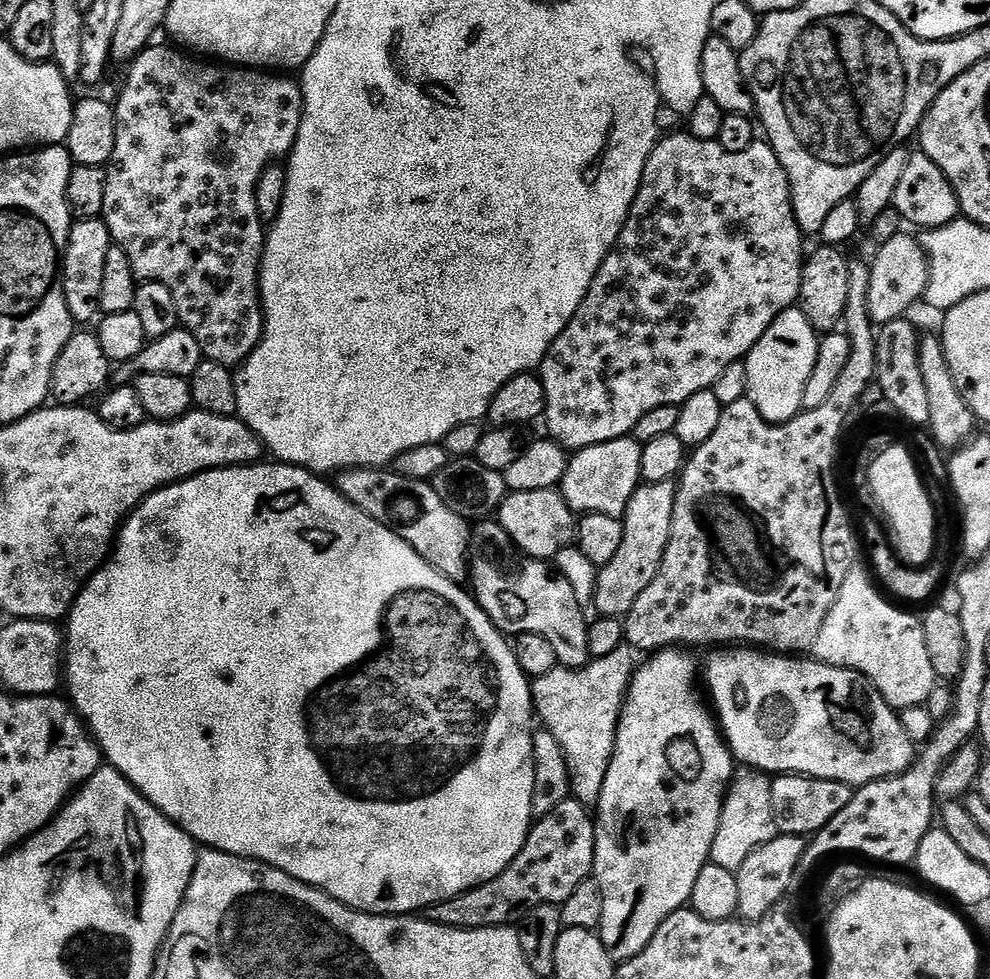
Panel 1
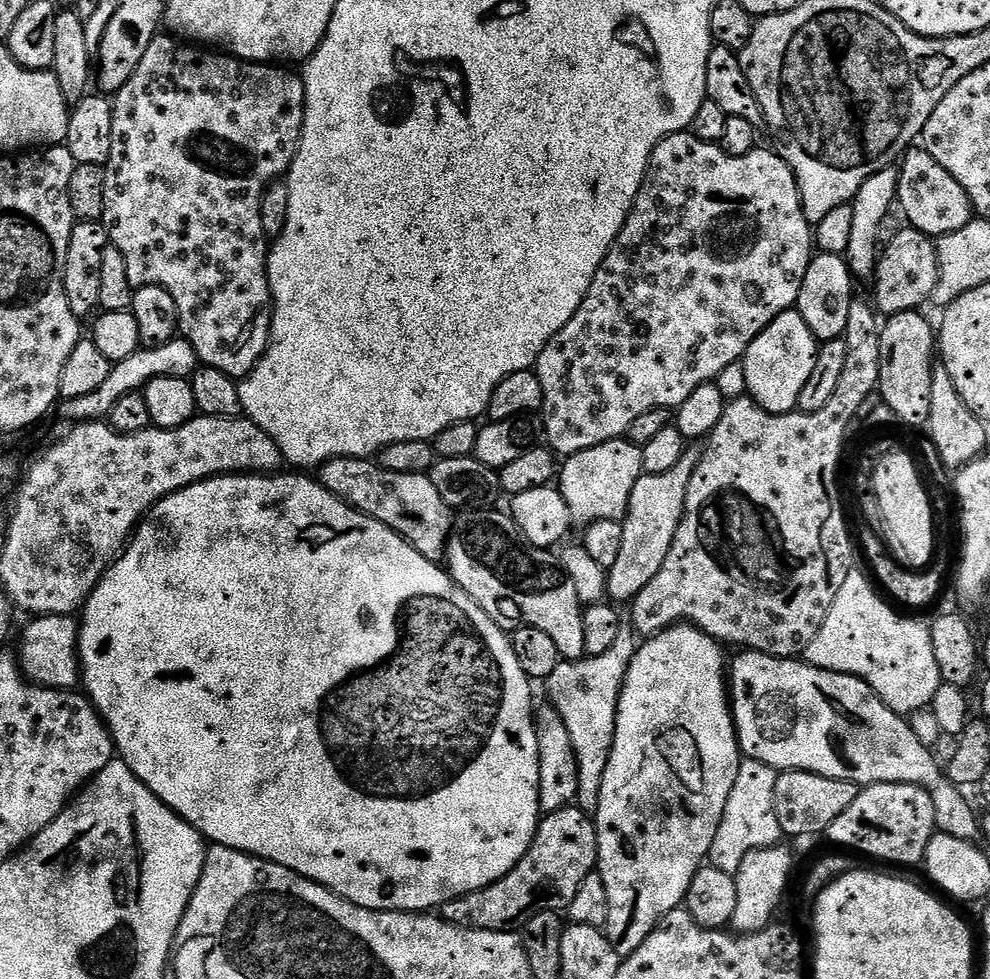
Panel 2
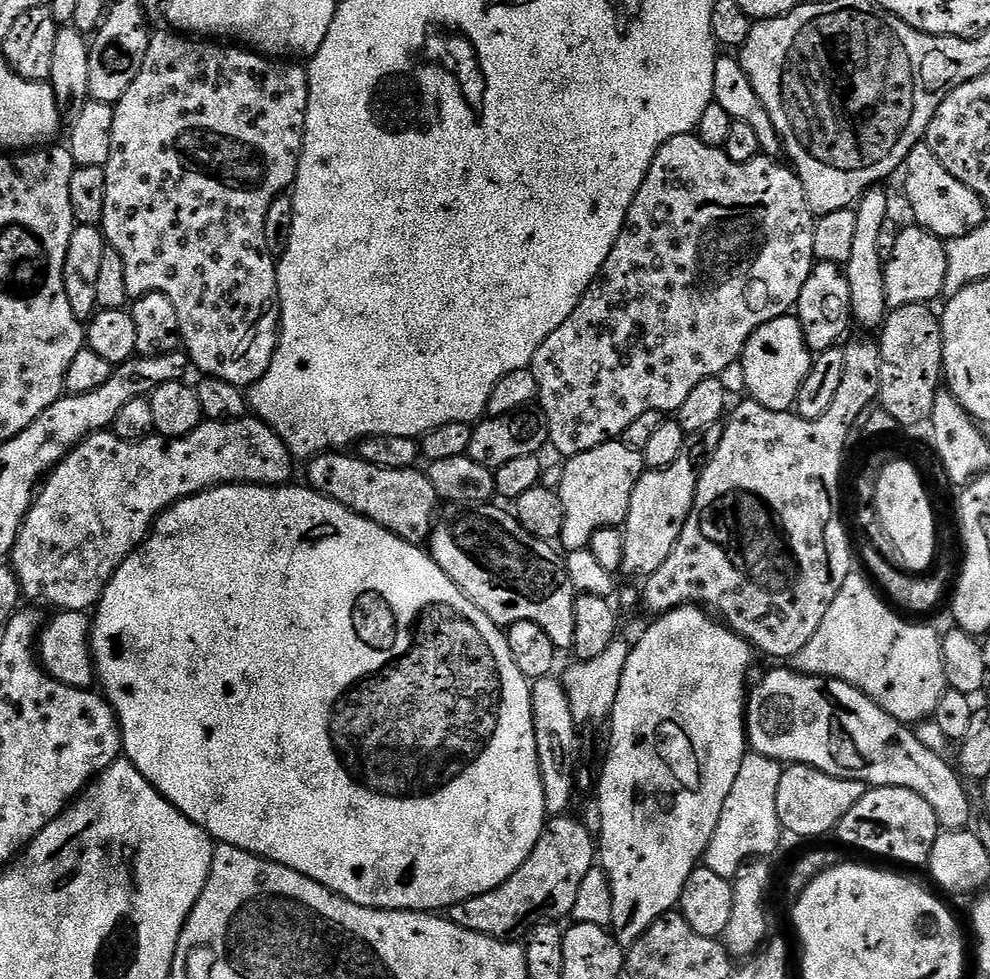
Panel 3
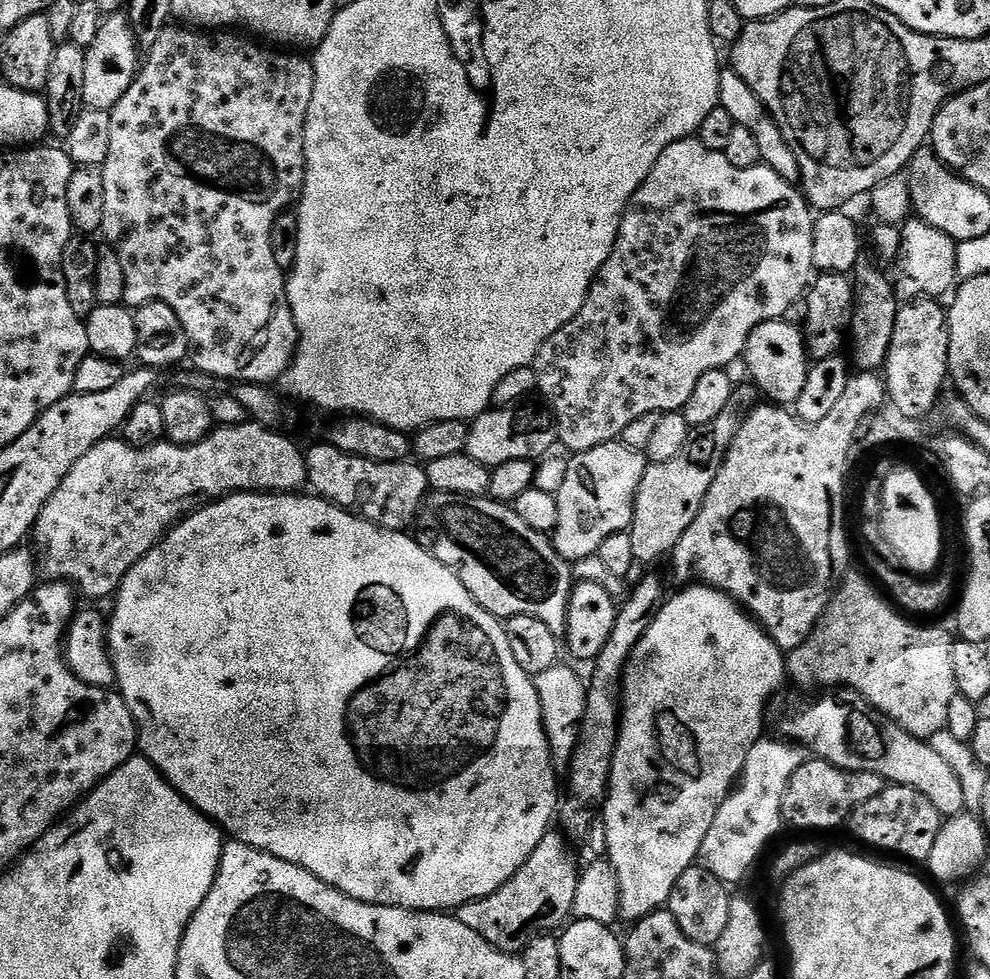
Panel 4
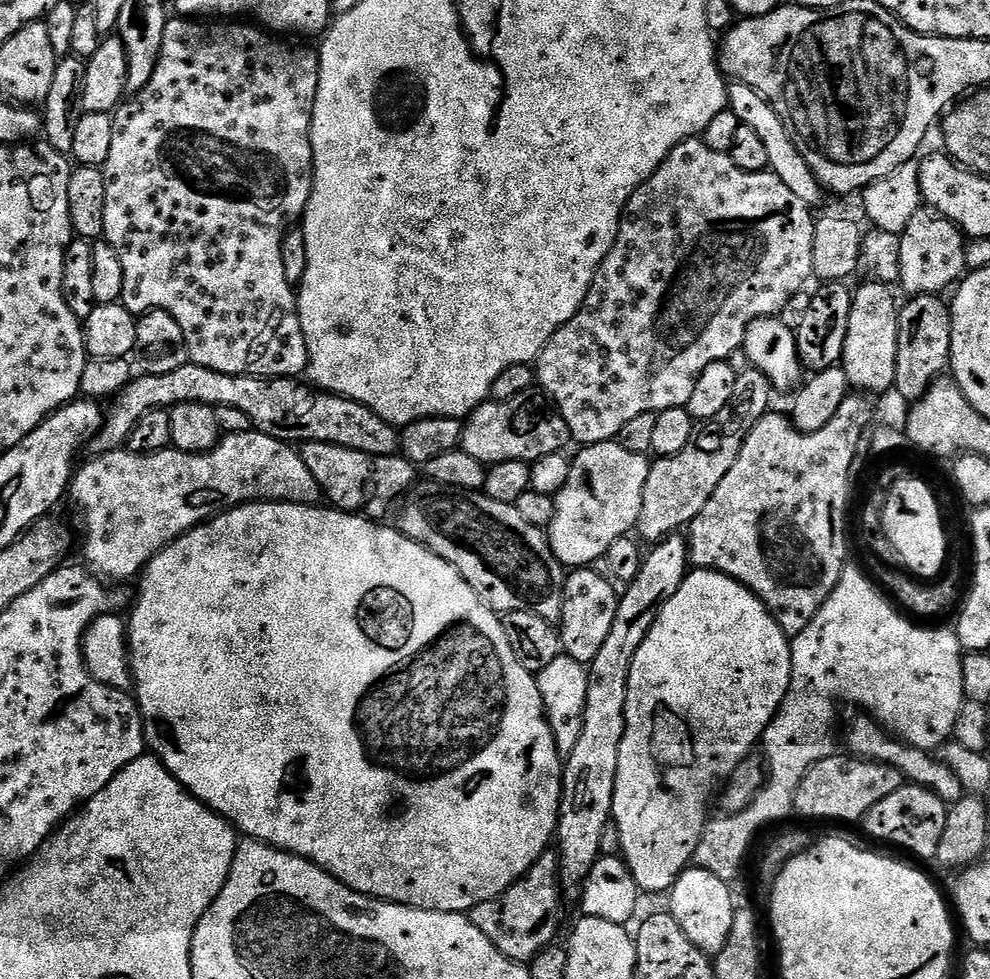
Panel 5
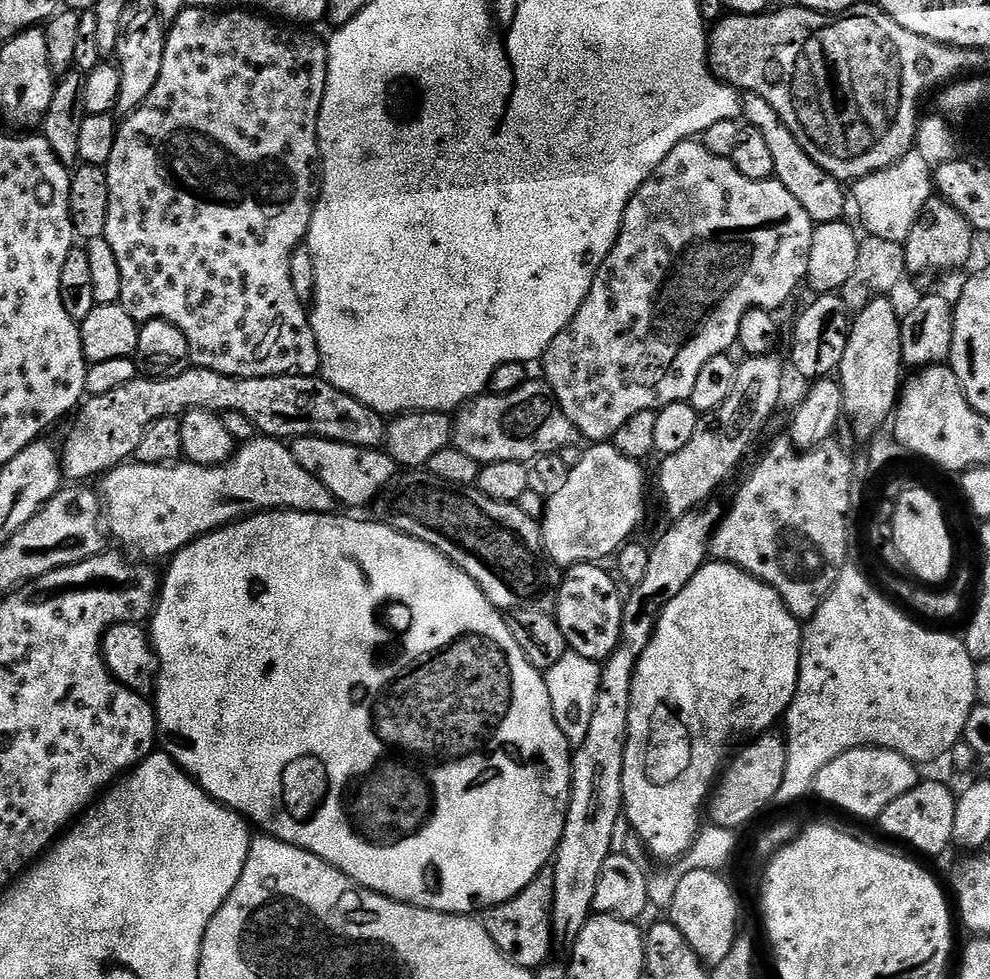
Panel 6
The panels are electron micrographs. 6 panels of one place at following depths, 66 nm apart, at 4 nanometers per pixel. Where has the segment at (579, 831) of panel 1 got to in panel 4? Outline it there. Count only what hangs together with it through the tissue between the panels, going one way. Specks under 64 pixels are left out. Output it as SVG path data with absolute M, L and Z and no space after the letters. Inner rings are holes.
M549 830L542 842L538 842L534 854L530 854L528 861L514 874L514 878L510 878L498 890L494 890L494 894L455 909L456 919L462 922L462 926L474 930L478 938L486 938L486 942L490 942L490 946L494 946L499 952L513 954L523 953L524 947L536 936L552 934L563 929L572 916L574 890L578 890L578 878L582 871L581 865L576 865L576 856L568 843L569 837L563 831Z

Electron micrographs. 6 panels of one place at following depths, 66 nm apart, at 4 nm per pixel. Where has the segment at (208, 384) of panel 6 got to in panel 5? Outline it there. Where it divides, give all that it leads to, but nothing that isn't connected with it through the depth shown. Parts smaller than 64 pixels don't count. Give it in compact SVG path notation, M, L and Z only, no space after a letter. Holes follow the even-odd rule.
M190 362L179 370L174 370L174 374L140 374L131 380L120 391L119 396L111 401L112 409L107 409L100 433L90 441L91 455L101 456L123 449L134 426L138 426L138 418L142 418L142 414L155 408L171 410L175 404L182 402L205 404L215 409L234 406L234 410L242 410L242 414L251 418L255 431L270 434L270 438L289 442L300 440L304 444L326 442L371 456L395 456L400 452L401 429L378 418L374 410L358 402L344 396L333 396L331 392L321 392L311 383L301 382L296 378L218 374L214 370L206 370L206 366Z

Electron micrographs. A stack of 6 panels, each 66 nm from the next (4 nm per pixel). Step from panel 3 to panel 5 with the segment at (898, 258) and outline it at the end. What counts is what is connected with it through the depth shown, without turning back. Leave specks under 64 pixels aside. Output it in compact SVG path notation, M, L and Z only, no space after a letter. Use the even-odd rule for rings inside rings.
M921 206L918 214L910 218L906 230L899 233L899 237L902 242L902 258L898 284L899 287L904 287L908 294L912 296L944 294L948 287L951 289L965 275L968 268L966 237L959 226L950 222L950 218L938 214L938 210Z

